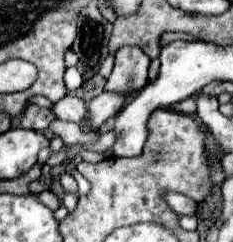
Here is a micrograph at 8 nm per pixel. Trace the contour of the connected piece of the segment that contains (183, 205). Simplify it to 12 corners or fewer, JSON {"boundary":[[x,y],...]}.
{"boundary":[[173,192],[163,200],[179,215],[195,216],[197,202]]}

